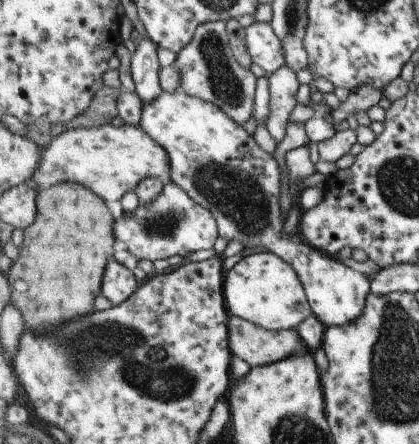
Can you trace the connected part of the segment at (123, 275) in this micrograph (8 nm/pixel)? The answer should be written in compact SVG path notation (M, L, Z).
M115 257L110 258L102 282L101 294L111 306L120 306L138 290L138 282L126 265L120 264Z

